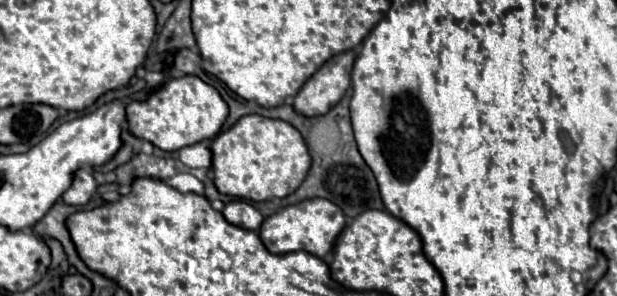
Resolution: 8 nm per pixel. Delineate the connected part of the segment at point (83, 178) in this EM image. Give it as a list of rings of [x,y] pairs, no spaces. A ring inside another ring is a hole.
[[[82,168],[76,172],[74,184],[62,194],[62,202],[70,206],[84,206],[92,200],[94,194],[96,194],[96,180],[90,174],[90,170]]]

